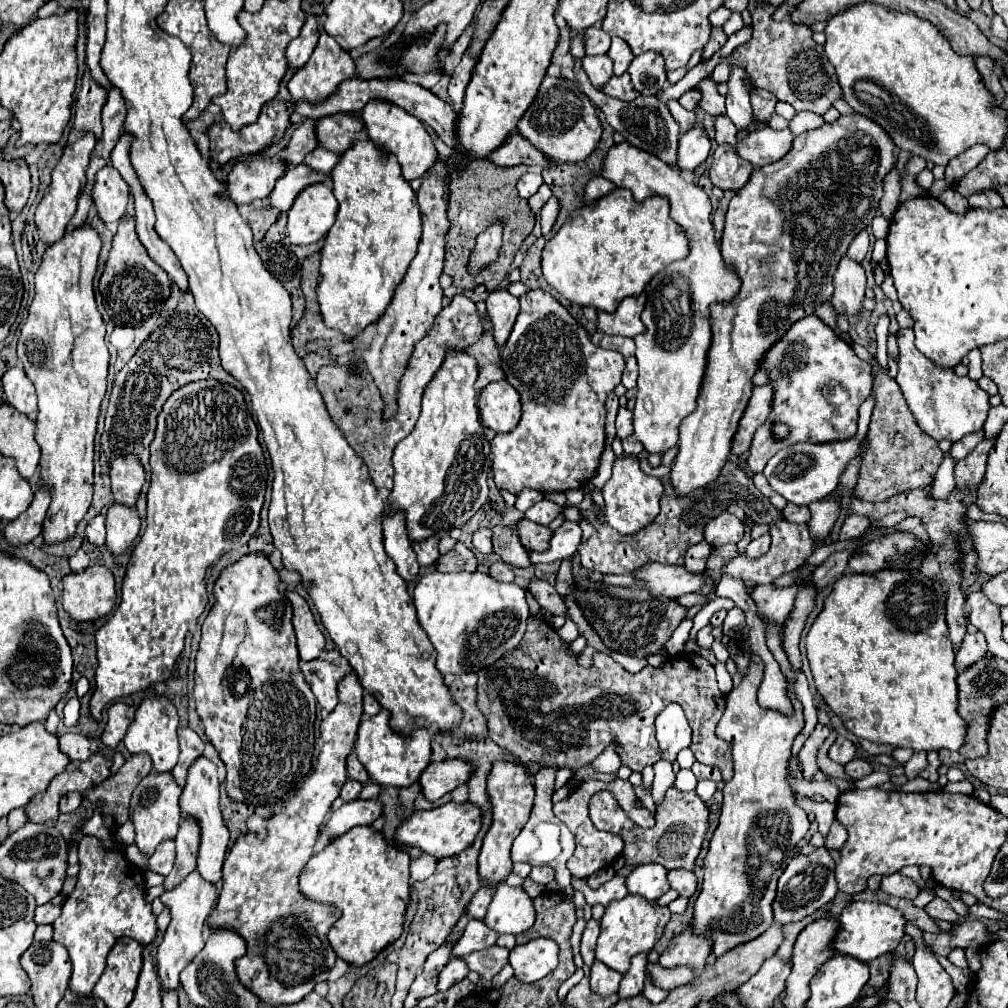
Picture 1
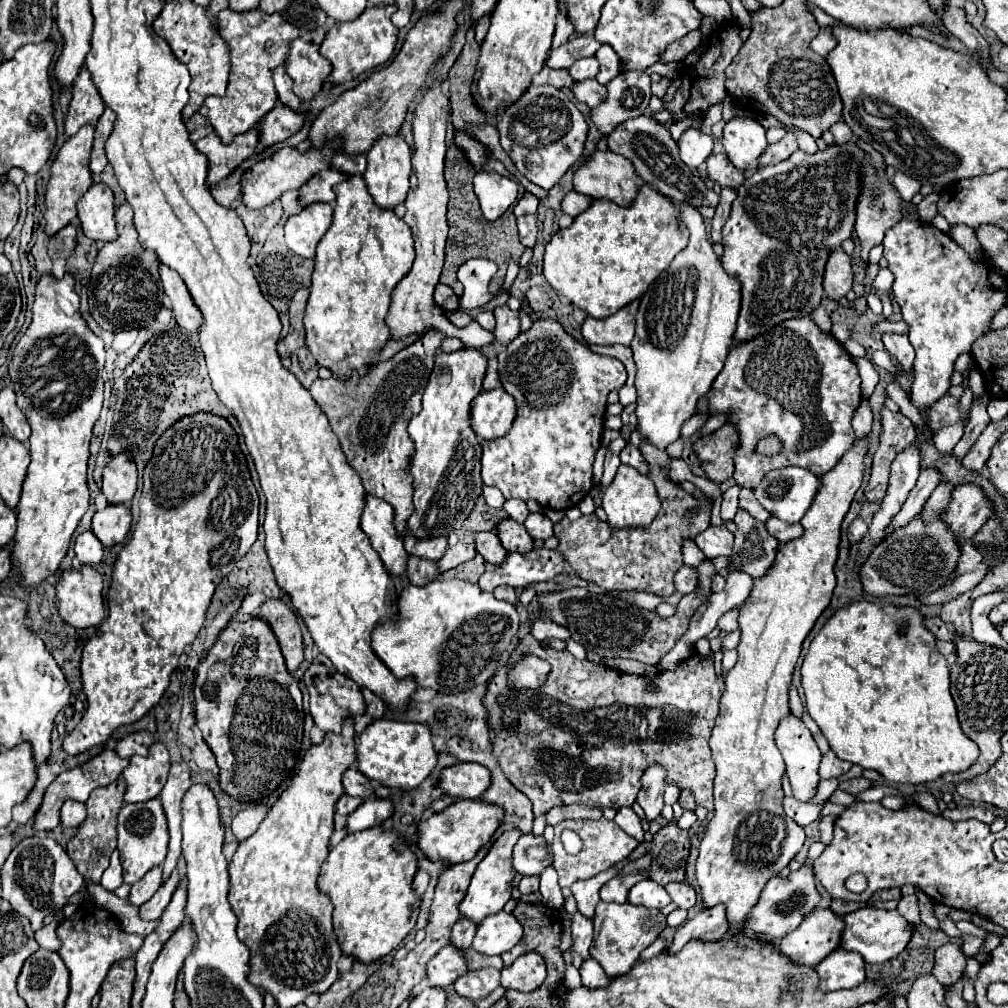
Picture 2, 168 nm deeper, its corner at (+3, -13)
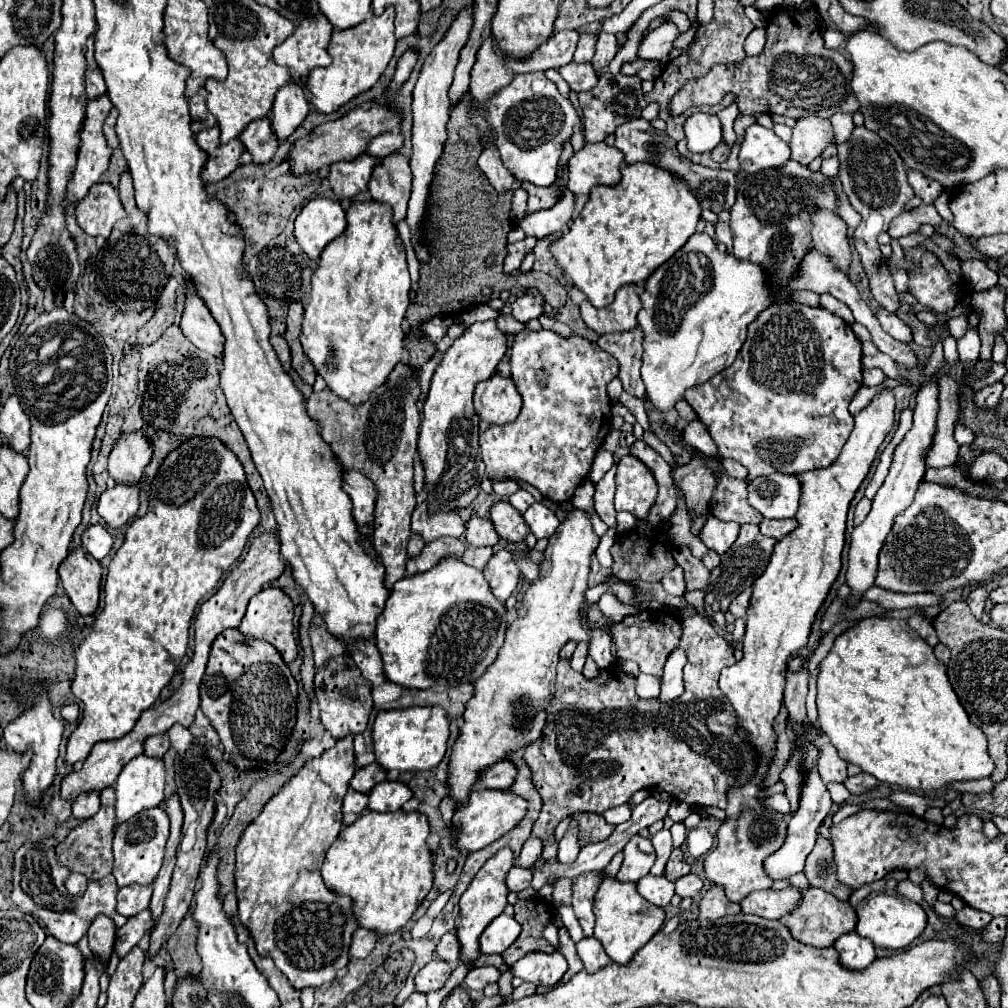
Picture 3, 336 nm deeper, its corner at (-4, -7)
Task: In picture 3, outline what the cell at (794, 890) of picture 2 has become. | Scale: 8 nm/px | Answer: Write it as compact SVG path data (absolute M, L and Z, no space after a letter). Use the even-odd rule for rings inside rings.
M785 888L781 892L775 890L761 890L749 894L743 902L741 908L745 914L755 914L767 920L779 920L787 912L791 912L795 906L799 906L801 894L799 888Z

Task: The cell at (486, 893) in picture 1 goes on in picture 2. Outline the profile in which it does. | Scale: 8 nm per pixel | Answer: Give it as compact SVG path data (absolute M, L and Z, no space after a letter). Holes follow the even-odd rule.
M460 918L454 926L452 926L452 934L450 934L450 944L454 944L456 948L470 948L472 938L476 936L476 924L468 922L468 918Z

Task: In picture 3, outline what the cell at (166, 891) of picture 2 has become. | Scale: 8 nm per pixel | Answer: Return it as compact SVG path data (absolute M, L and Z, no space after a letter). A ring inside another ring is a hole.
M143 910L143 912L139 912L137 916L133 916L133 918L129 918L127 922L125 922L125 926L121 926L119 930L117 930L117 936L115 936L115 952L117 952L117 956L119 958L123 958L123 956L127 956L127 952L143 938L143 934L149 930L153 926L153 922L151 922L151 912L149 910Z

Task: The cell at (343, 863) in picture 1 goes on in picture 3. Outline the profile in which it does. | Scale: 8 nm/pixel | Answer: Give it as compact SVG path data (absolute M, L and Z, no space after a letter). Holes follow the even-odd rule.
M399 780L377 784L369 794L367 806L375 812L361 814L353 824L345 826L327 850L321 866L327 888L335 894L353 898L359 926L379 934L391 934L405 926L433 886L433 854L427 848L429 822L425 814L405 814L401 810L411 796L411 788Z

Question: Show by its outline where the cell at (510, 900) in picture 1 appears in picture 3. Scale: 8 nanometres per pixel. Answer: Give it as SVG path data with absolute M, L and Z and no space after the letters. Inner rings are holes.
M497 916L481 934L479 944L483 954L503 954L519 936L521 926L513 916Z

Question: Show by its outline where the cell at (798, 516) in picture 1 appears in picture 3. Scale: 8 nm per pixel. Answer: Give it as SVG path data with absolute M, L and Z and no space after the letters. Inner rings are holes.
M765 518L761 524L759 524L759 530L761 530L761 534L763 536L771 536L771 538L775 538L775 540L781 540L781 538L785 538L791 530L795 530L797 528L797 522L793 520L793 518L789 518L789 520L769 520L769 518Z

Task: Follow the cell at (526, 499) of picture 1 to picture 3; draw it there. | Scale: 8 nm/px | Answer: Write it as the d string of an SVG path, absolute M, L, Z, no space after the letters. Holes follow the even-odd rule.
M517 490L515 494L509 496L509 504L511 504L515 510L519 510L521 514L523 514L533 502L535 502L533 496L531 496L529 492L525 492L525 490Z

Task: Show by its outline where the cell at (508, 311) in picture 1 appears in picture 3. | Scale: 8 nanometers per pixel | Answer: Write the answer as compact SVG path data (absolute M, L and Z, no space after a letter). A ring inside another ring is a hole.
M525 294L525 296L519 296L511 308L513 308L513 316L519 320L519 322L529 322L533 318L539 318L543 314L543 296L531 296L531 294Z

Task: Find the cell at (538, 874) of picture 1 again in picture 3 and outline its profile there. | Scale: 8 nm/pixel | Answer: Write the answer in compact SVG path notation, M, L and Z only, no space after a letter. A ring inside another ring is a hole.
M517 866L511 868L511 872L507 874L507 880L505 880L507 890L511 890L511 892L519 892L519 890L527 888L529 882L531 882L531 870L523 870Z

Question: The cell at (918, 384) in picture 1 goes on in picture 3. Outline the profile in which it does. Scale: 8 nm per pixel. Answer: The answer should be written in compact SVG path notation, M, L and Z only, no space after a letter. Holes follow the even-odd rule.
M879 308L879 310L875 312L875 316L877 316L881 328L883 328L885 332L889 332L895 340L901 340L901 342L905 342L905 344L911 344L911 342L913 342L911 328L909 328L899 316L887 312L885 308Z

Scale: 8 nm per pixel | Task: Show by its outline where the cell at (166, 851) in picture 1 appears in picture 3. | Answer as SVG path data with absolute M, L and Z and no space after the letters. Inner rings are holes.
M129 886L129 888L121 888L117 892L117 908L115 912L131 918L135 914L139 914L141 910L145 910L149 906L151 900L151 886L139 888L139 886Z

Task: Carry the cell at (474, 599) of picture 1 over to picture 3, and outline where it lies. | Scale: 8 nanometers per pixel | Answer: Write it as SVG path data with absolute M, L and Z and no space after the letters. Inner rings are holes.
M445 556L437 566L427 572L405 576L395 582L383 612L377 616L375 644L383 662L383 676L403 688L437 690L457 686L459 682L475 682L483 676L487 666L495 660L497 650L505 640L507 610L491 592L481 570L467 566L457 556Z

